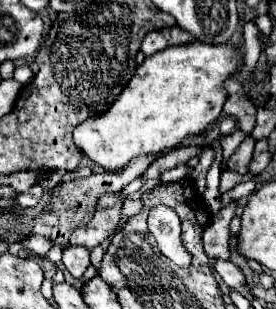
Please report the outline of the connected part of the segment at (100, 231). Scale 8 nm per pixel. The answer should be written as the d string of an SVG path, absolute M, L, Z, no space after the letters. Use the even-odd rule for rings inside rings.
M120 192L106 194L102 200L98 200L90 224L82 224L82 228L76 228L70 236L70 244L80 244L86 248L102 244L120 228L122 204L124 198L120 196Z

